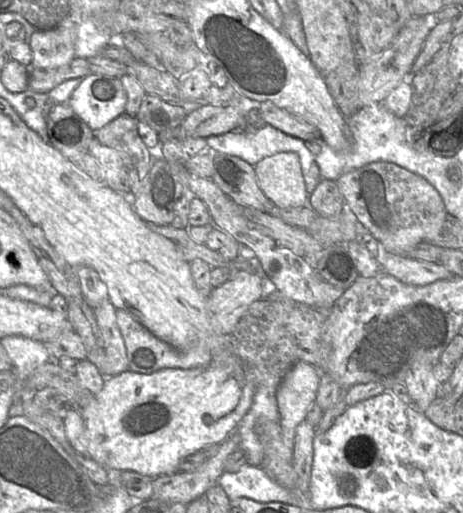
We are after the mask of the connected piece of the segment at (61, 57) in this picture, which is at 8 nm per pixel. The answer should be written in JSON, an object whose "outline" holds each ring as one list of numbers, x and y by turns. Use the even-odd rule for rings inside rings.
{"outline":[[64,19,58,26,52,29,37,29,26,42,32,51,32,63,30,68,52,69,69,63,73,58,74,44,76,41,76,27,70,19]]}

